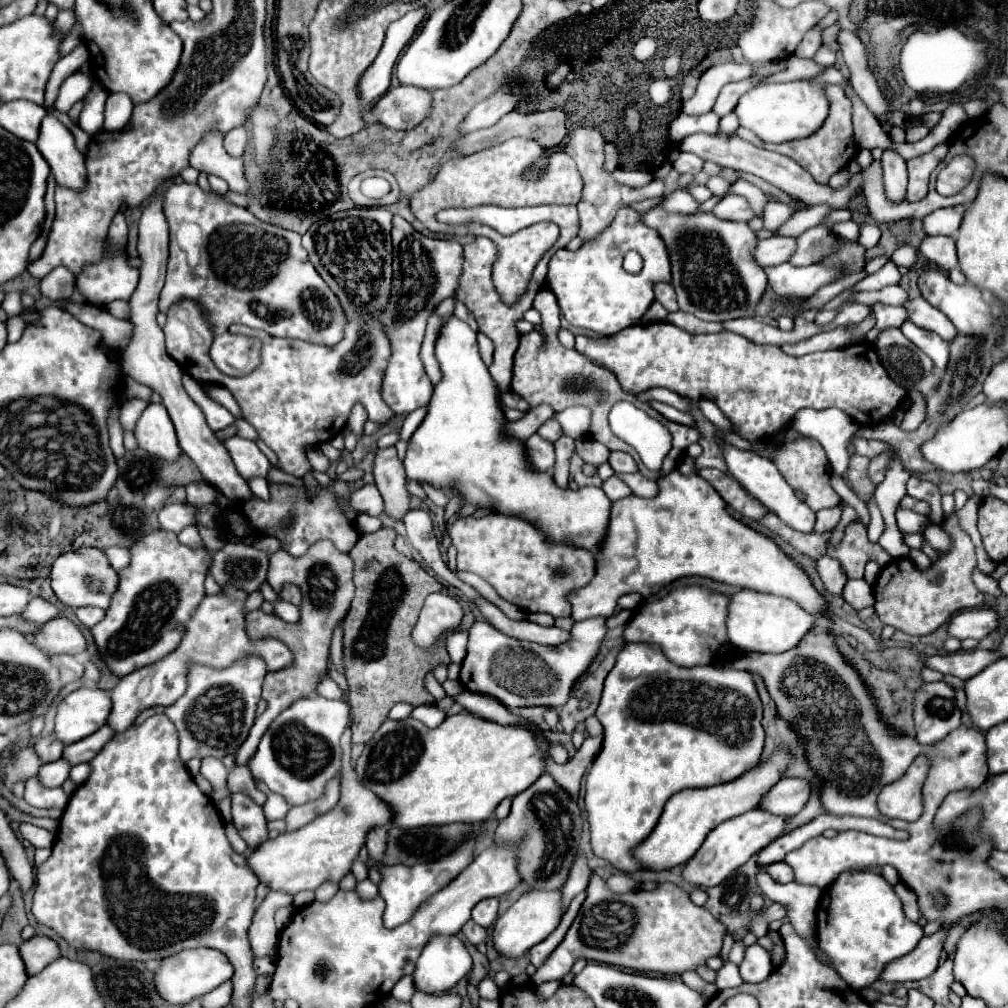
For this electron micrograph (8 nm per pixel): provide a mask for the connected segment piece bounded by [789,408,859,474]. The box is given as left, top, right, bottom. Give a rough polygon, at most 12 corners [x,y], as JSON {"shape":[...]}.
{"shape":[[799,410],[789,428],[821,442],[831,470],[849,468],[859,424],[843,410]]}

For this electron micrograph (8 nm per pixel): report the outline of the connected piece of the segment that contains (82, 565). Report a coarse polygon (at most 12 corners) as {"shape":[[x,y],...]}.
{"shape":[[97,548],[53,562],[51,586],[71,606],[107,608],[117,572]]}

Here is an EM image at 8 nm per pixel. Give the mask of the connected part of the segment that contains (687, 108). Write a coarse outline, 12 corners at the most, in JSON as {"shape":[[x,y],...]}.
{"shape":[[729,62],[701,74],[681,112],[705,114],[725,84],[751,76],[749,64]]}

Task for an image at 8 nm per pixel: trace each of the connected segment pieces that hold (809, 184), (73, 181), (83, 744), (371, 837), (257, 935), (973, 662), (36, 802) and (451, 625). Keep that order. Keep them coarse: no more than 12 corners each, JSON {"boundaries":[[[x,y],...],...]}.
{"boundaries":[[[691,134],[679,142],[719,166],[755,174],[793,198],[849,210],[863,172],[847,186],[815,182],[797,162],[741,138]],[[53,114],[35,144],[61,186],[83,188],[85,156]],[[103,726],[95,734],[65,746],[63,758],[75,766],[89,762],[113,738]],[[387,828],[369,830],[367,850],[377,862],[383,862]],[[269,892],[249,928],[253,956],[275,952],[279,930],[273,914],[293,896]],[[989,650],[927,656],[925,666],[961,680],[999,658]],[[37,776],[25,784],[25,800],[35,808],[67,806],[61,788],[43,788]],[[429,594],[412,631],[421,648],[459,628],[461,604]]]}

